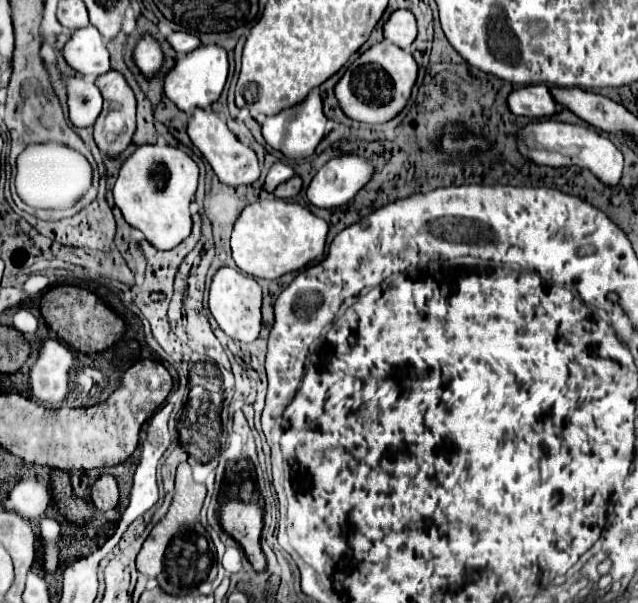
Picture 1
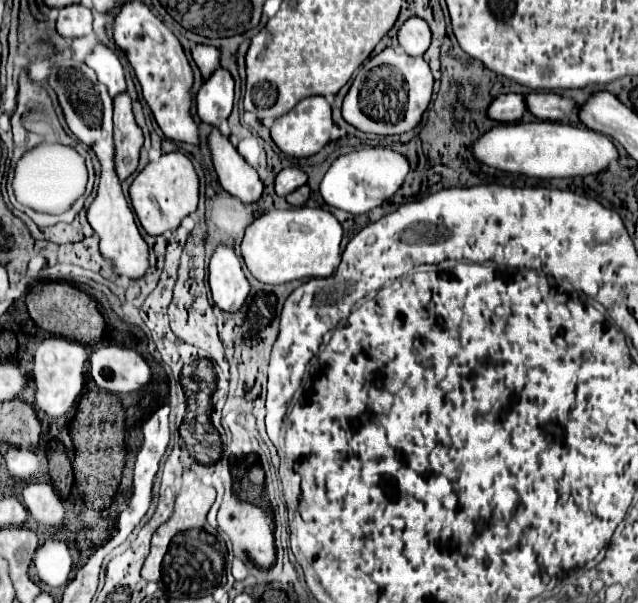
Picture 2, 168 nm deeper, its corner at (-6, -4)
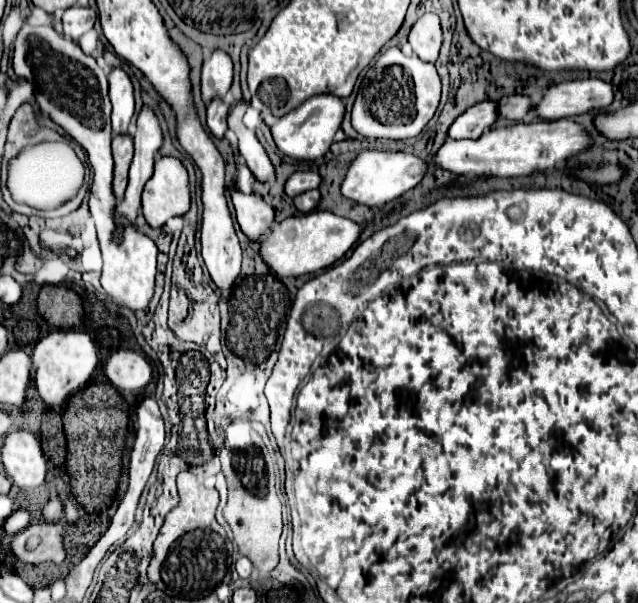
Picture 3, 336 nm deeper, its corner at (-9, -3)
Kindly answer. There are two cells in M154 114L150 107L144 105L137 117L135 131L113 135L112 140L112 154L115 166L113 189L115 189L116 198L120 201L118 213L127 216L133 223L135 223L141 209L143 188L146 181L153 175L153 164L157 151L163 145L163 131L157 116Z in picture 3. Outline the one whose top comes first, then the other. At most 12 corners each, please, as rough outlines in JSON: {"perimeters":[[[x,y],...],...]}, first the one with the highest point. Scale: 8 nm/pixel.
{"perimeters":[[[146,105],[132,131],[134,157],[118,207],[133,223],[153,175],[163,131]],[[132,132],[113,135],[113,189],[124,200],[134,157]]]}

